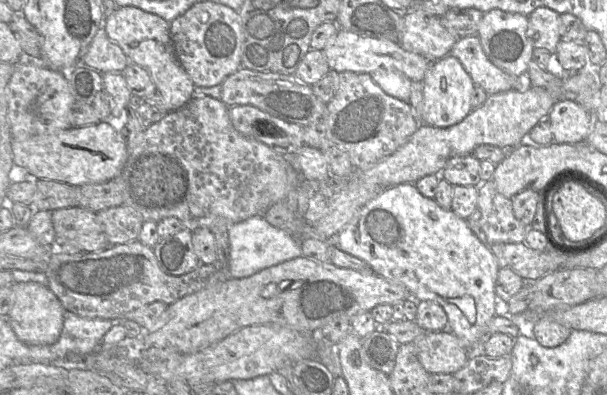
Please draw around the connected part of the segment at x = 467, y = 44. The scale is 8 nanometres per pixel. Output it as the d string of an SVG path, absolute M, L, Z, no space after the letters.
M477 35L458 39L450 54L461 62L474 84L483 88L488 95L532 87L526 73L517 77L494 65L486 56Z

